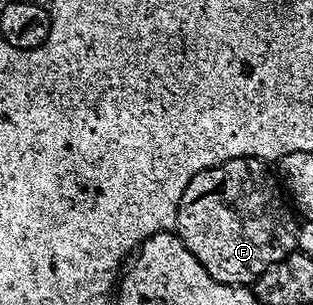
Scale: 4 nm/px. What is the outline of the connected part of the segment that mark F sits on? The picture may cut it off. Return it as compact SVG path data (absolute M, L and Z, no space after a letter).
M234 158L194 174L194 178L190 178L190 186L186 186L186 194L182 194L174 231L186 250L190 250L190 254L202 262L206 274L210 274L210 278L220 284L251 286L259 276L266 274L266 270L270 270L270 266L282 262L291 252L297 251L297 213L290 207L285 193L278 190L273 169L268 168L271 167L263 160Z

